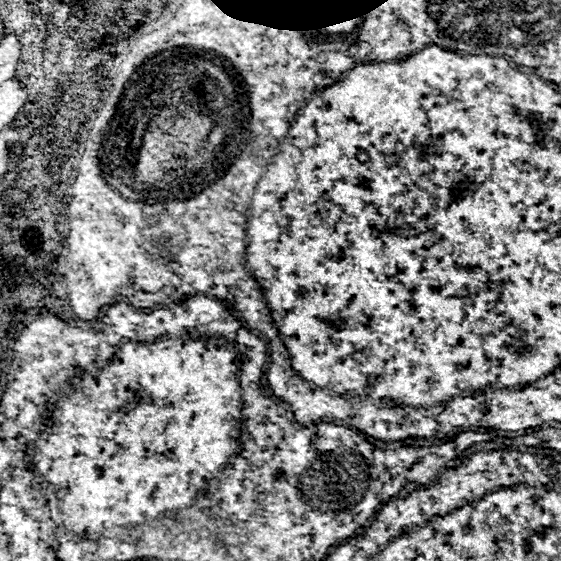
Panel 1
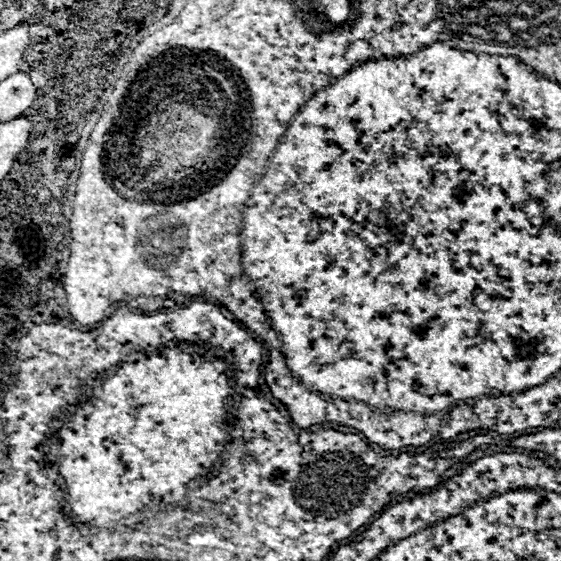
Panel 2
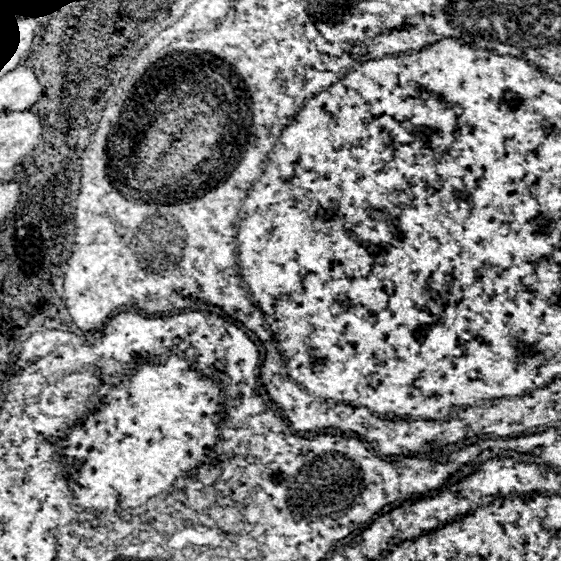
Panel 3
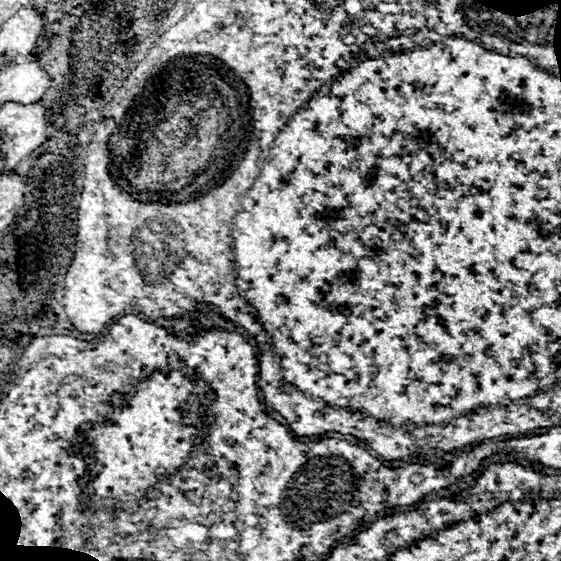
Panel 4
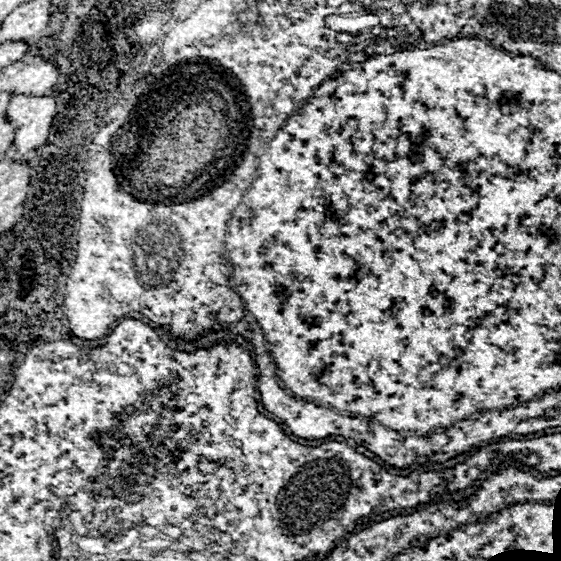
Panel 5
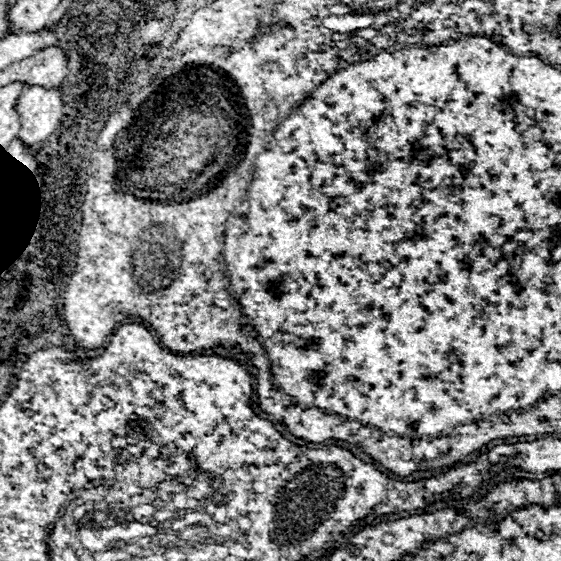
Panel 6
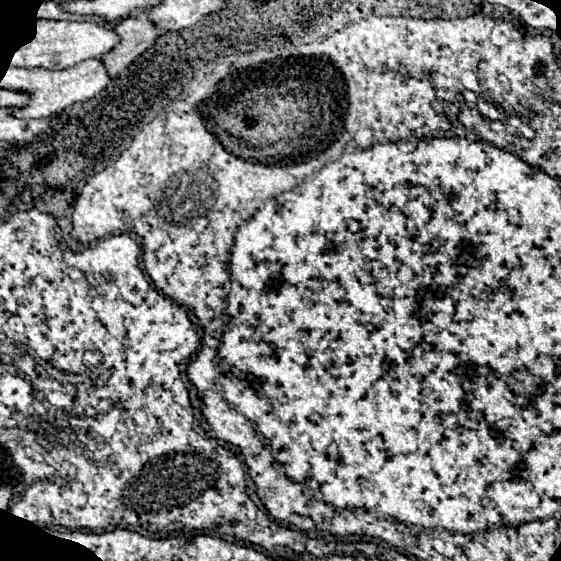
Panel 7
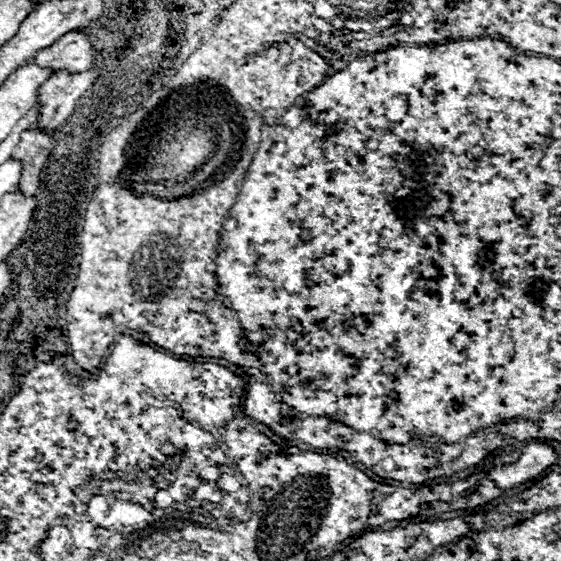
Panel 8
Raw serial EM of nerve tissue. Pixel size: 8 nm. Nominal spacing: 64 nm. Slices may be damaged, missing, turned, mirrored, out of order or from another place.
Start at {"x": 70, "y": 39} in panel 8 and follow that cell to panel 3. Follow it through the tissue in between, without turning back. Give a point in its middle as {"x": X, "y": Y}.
{"x": 19, "y": 89}

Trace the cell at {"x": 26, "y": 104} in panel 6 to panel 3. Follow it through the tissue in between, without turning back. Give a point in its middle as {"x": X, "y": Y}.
{"x": 14, "y": 134}

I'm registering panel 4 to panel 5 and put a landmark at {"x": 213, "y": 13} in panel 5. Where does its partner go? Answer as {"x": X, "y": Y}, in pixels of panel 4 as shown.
{"x": 213, "y": 13}

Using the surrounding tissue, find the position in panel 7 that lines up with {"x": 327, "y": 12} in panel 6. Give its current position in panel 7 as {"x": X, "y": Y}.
{"x": 468, "y": 83}

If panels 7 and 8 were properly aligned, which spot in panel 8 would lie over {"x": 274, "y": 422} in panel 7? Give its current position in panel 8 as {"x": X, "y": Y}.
{"x": 354, "y": 402}

